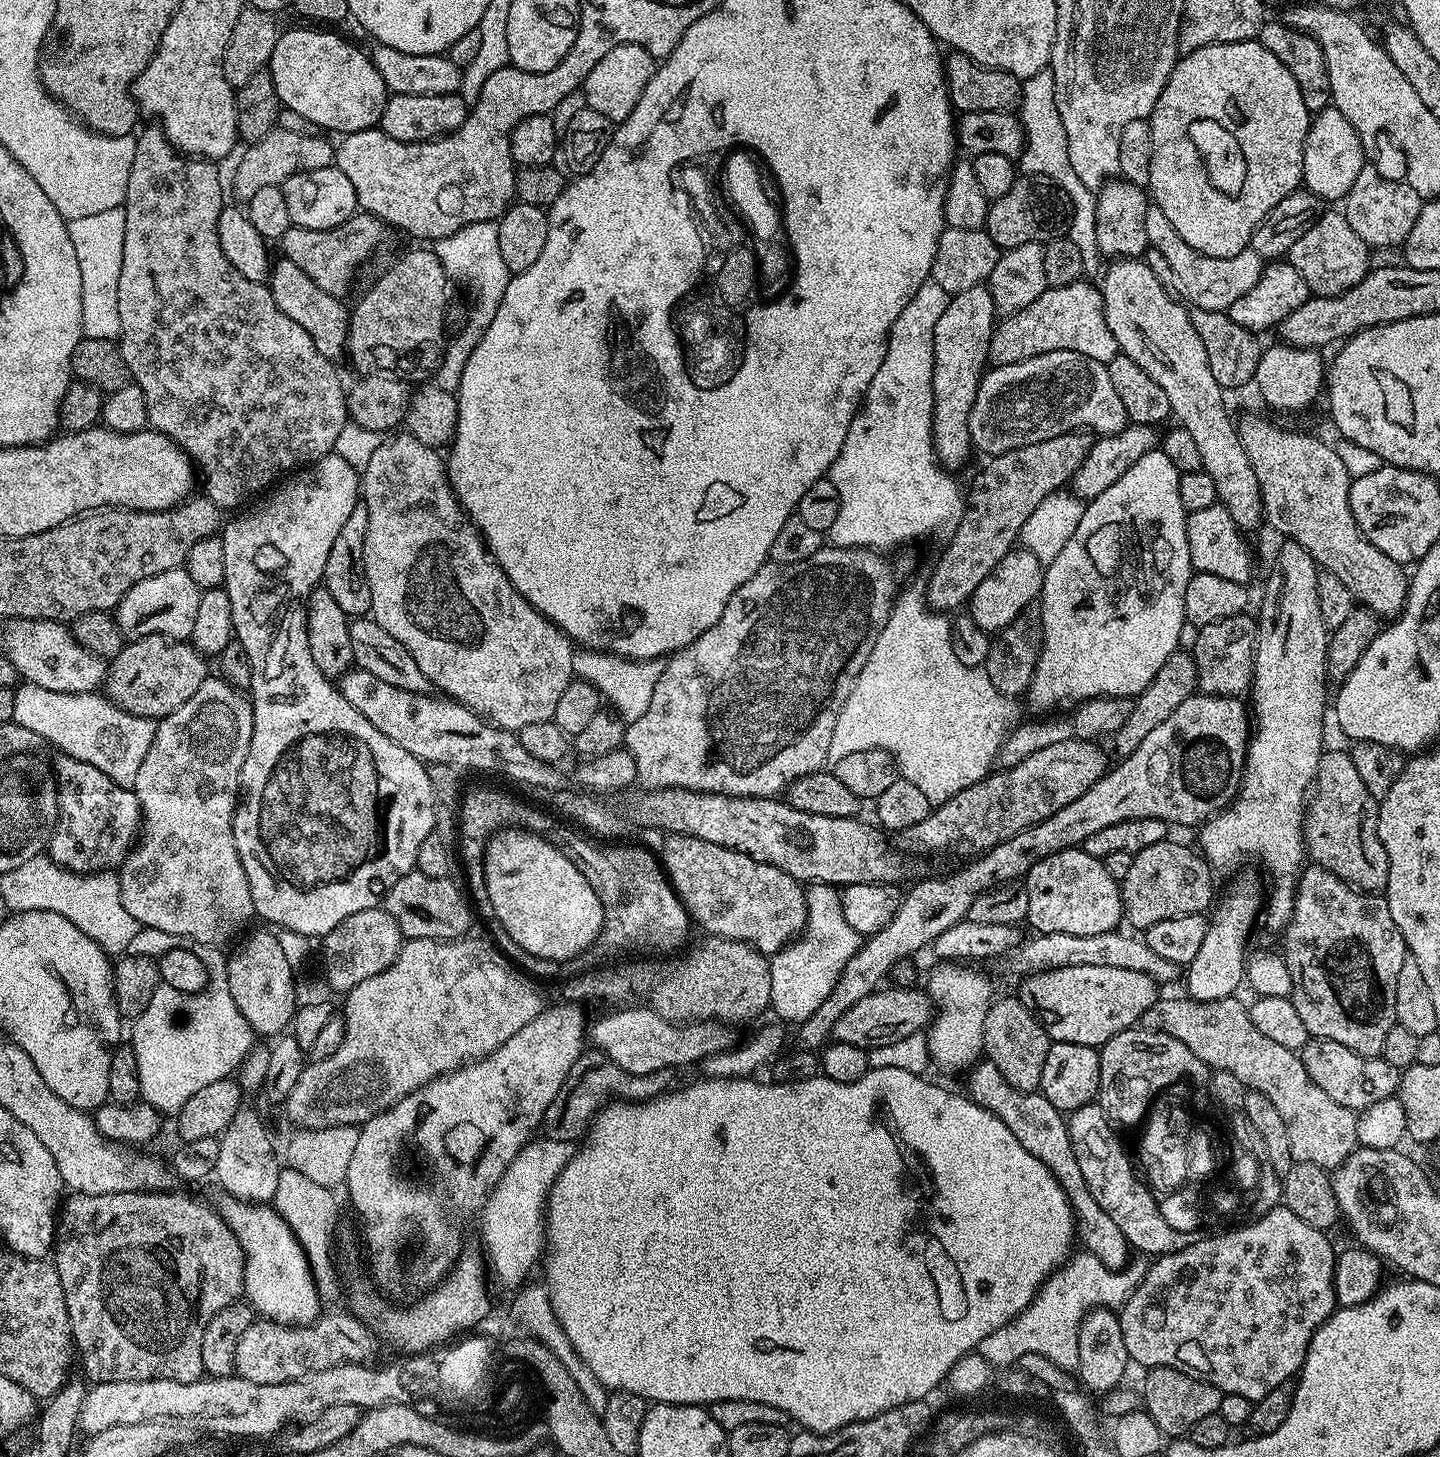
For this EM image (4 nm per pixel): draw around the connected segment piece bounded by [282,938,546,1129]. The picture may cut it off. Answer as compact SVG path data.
M405 939L400 945L398 958L394 958L394 962L389 968L382 970L382 974L374 974L374 978L366 978L366 982L354 986L354 990L346 993L345 1000L348 1001L345 1002L344 1009L342 1009L344 1025L346 1026L346 1038L342 1038L342 1046L338 1046L338 1050L334 1050L334 1054L330 1054L330 1058L312 1060L311 1063L304 1067L298 1082L294 1082L294 1090L290 1090L290 1094L284 1099L282 1111L288 1115L290 1123L296 1124L292 1126L301 1129L337 1128L338 1126L359 1126L364 1124L380 1112L393 1108L398 1101L406 1098L411 1092L421 1088L422 1085L428 1084L435 1076L445 1076L447 1072L457 1072L464 1065L473 1064L475 1060L481 1060L482 1057L489 1056L494 1050L498 1050L498 1046L502 1046L502 1042L506 1042L506 1038L514 1038L514 1034L518 1034L518 1030L522 1030L522 1026L526 1026L530 1022L534 1022L534 1018L538 1018L538 1014L543 1012L546 1007L546 1001L544 1001L543 994L531 984L533 981L527 975L517 971L515 967L505 963L499 955L496 955L497 957L492 956L494 948L487 939L485 939L486 941L472 939Z

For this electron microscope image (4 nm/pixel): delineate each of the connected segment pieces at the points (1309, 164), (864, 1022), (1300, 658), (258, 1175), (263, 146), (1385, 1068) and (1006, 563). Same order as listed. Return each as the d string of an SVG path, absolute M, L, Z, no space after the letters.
M1335 106L1324 108L1309 123L1306 142L1303 144L1303 185L1321 201L1341 201L1347 196L1355 178L1366 166L1366 149L1357 131Z
M889 986L866 994L838 1022L834 1022L831 1039L835 1042L850 1042L850 1046L858 1046L865 1050L878 1046L890 1046L890 1042L898 1042L915 1032L924 1032L931 1024L934 1005L927 991L916 989L916 986Z
M1284 542L1284 545L1276 552L1276 561L1272 564L1272 569L1268 572L1268 585L1264 588L1264 601L1260 604L1260 616L1258 615L1258 631L1256 634L1256 665L1252 668L1252 683L1250 685L1250 712L1254 717L1254 731L1248 741L1248 750L1244 757L1244 774L1240 781L1240 787L1232 803L1215 816L1211 816L1203 824L1199 825L1200 844L1199 851L1207 861L1209 868L1220 872L1232 872L1235 868L1243 866L1247 860L1257 860L1262 867L1268 871L1268 876L1272 879L1272 889L1266 892L1266 903L1262 908L1262 920L1268 923L1268 928L1272 932L1279 933L1288 925L1288 919L1292 917L1294 910L1294 898L1296 897L1296 882L1300 878L1300 873L1306 864L1306 849L1304 847L1304 814L1306 805L1310 799L1316 783L1316 771L1320 755L1326 750L1324 744L1324 707L1330 704L1330 679L1327 672L1327 646L1330 630L1322 622L1322 610L1318 610L1318 565L1316 560L1302 546L1291 542Z
M241 1106L234 1114L234 1122L219 1137L217 1164L214 1179L224 1187L223 1191L235 1200L247 1200L253 1204L268 1204L275 1198L282 1160L276 1157L276 1148L268 1137L264 1120L248 1106Z
M279 126L273 128L266 138L249 143L244 152L244 157L236 164L236 173L230 180L230 188L236 191L237 201L246 202L254 198L257 190L266 186L281 186L294 174L302 174L310 170L322 170L331 168L334 164L334 144L328 141L327 135L319 136L307 134L294 134L291 130L282 130Z
M1310 1038L1298 1052L1302 1066L1306 1066L1306 1074L1338 1102L1338 1106L1346 1106L1353 1110L1369 1108L1374 1102L1382 1102L1382 1098L1396 1096L1400 1086L1401 1069L1390 1066L1380 1056L1363 1056L1354 1054L1354 1050L1346 1050L1339 1042Z
M1020 546L1008 552L1006 558L1002 558L1002 562L998 562L998 566L994 566L994 570L990 570L990 574L986 574L986 578L982 578L982 582L978 582L978 590L974 590L970 601L970 615L974 618L974 622L978 622L978 626L982 626L982 630L989 634L998 633L1006 626L1010 626L1010 622L1014 622L1014 618L1023 614L1026 606L1039 601L1044 570L1045 565L1041 564L1037 556L1030 554L1027 548Z

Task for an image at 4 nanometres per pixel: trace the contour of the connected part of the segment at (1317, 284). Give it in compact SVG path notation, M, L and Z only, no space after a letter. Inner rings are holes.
M1324 210L1312 223L1310 230L1306 230L1306 234L1302 234L1302 238L1290 246L1286 259L1294 266L1294 270L1298 270L1298 274L1302 274L1302 282L1306 282L1312 296L1337 296L1350 290L1350 286L1358 286L1358 282L1366 278L1370 271L1368 252L1369 244L1354 234L1343 211Z

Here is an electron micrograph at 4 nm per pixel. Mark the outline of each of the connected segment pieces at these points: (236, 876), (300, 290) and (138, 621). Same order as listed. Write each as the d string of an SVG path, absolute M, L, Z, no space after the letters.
M221 678L204 680L194 698L182 702L174 714L157 723L154 742L150 742L150 750L146 750L138 778L134 778L131 787L140 803L142 831L118 869L122 906L145 929L185 936L193 940L188 941L193 945L224 944L227 940L235 941L248 919L253 919L250 882L246 882L246 870L242 870L232 829L241 793L242 762L246 762L250 750L253 726L251 699Z
M283 258L277 260L277 264L275 261L271 265L266 286L271 290L274 302L278 302L278 310L282 310L286 318L298 322L298 326L302 326L302 330L310 334L314 347L322 353L322 358L339 361L339 356L343 357L348 347L349 305L344 305L345 301L341 297L326 294L326 290L314 286L314 281L306 278L306 274L302 274L302 270L294 266L294 262Z
M184 567L166 570L131 588L116 605L114 615L125 637L167 636L170 640L187 641L194 630L201 591Z

